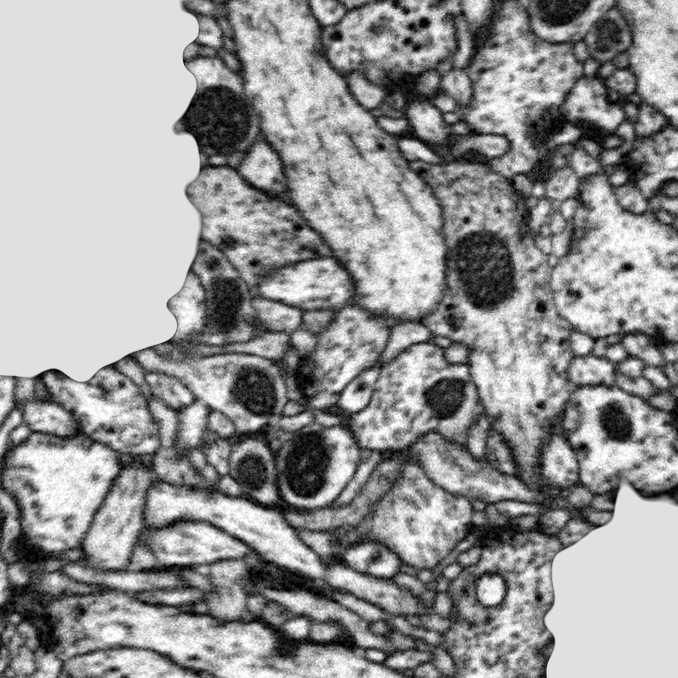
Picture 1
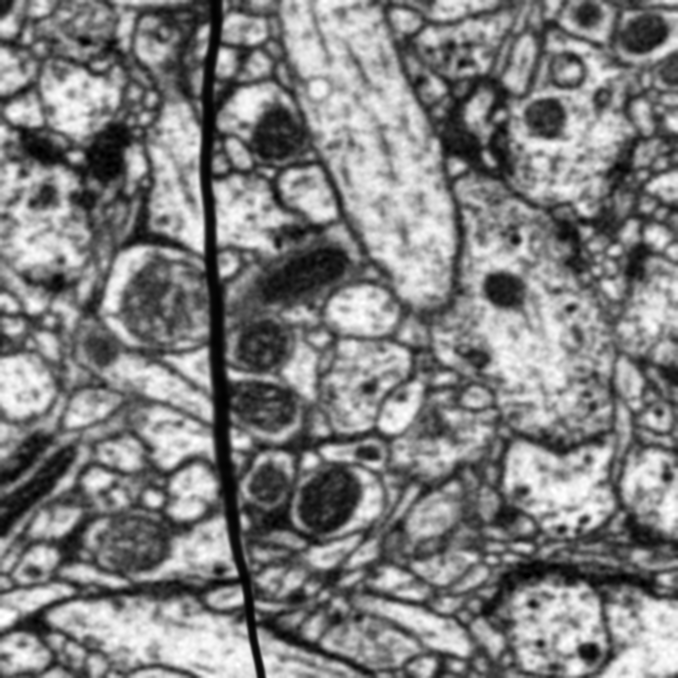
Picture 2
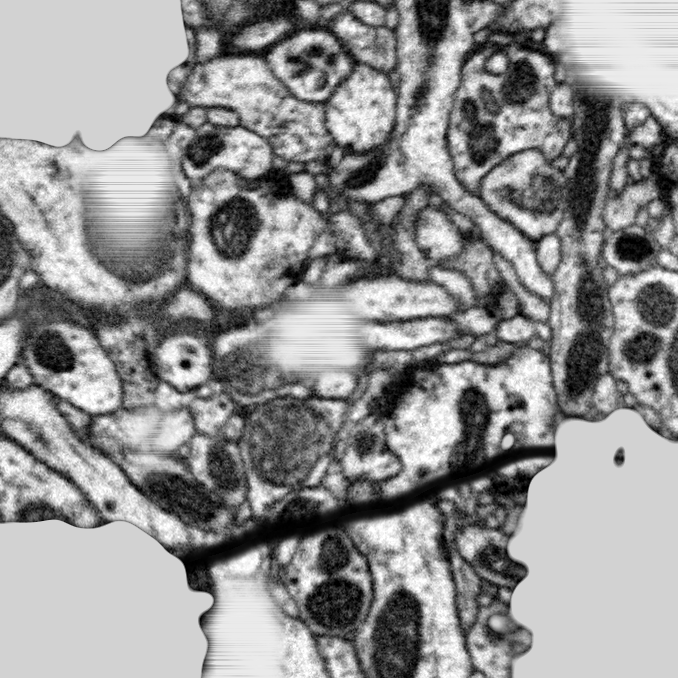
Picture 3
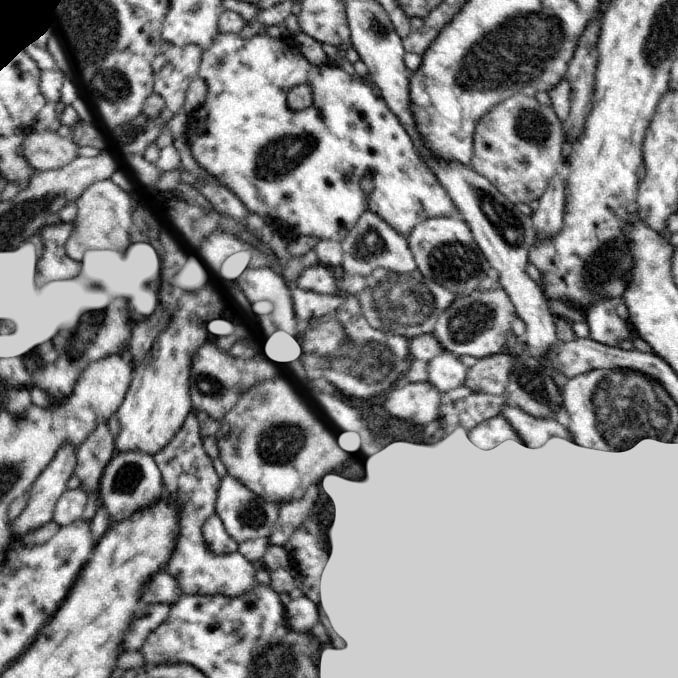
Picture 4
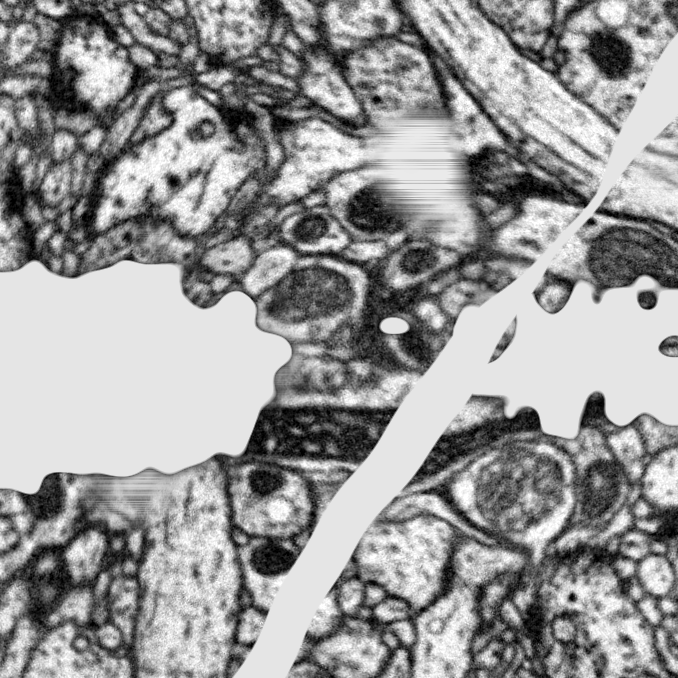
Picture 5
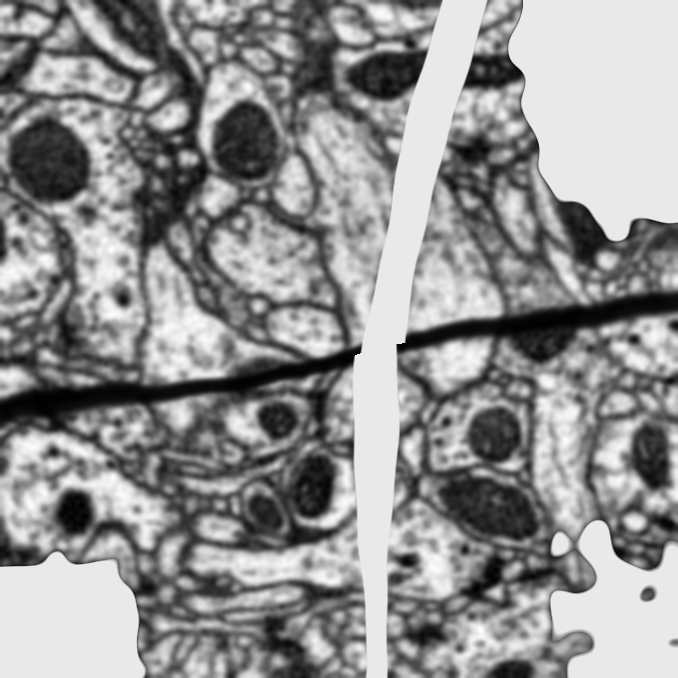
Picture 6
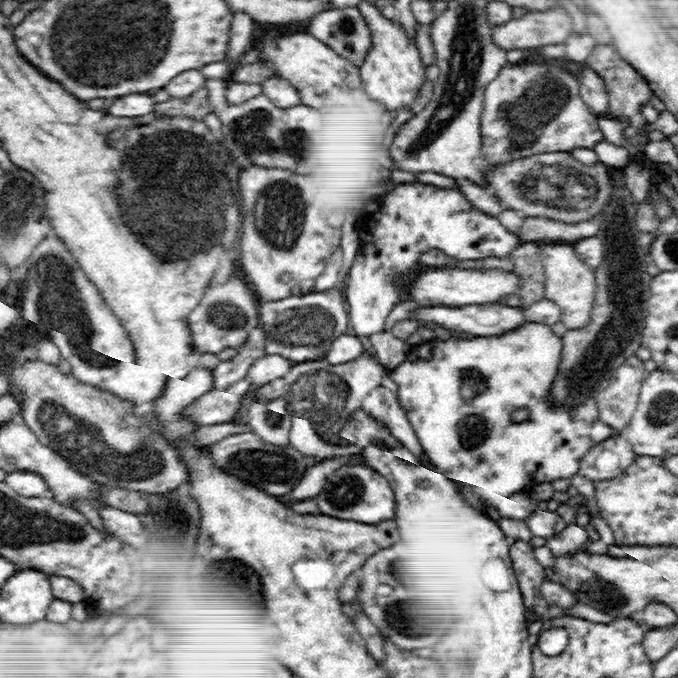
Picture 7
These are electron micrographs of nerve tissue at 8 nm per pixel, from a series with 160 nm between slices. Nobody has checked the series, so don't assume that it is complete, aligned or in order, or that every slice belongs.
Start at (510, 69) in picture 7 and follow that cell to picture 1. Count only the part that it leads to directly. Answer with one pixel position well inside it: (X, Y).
(520, 83)

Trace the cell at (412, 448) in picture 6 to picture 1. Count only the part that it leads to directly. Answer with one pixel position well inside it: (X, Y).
(355, 397)

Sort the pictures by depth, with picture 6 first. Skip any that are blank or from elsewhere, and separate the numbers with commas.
6, 1, 2, 5, 4, 3, 7

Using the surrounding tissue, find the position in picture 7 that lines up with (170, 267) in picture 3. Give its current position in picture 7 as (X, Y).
(220, 247)

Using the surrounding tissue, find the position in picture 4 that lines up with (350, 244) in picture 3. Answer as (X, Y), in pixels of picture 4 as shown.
(239, 344)

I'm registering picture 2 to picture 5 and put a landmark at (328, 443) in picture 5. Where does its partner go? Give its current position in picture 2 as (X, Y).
(274, 269)

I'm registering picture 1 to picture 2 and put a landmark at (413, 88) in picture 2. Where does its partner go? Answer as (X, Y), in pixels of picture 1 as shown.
(347, 73)

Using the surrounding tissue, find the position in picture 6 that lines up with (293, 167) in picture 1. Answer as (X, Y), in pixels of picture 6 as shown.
(319, 199)

